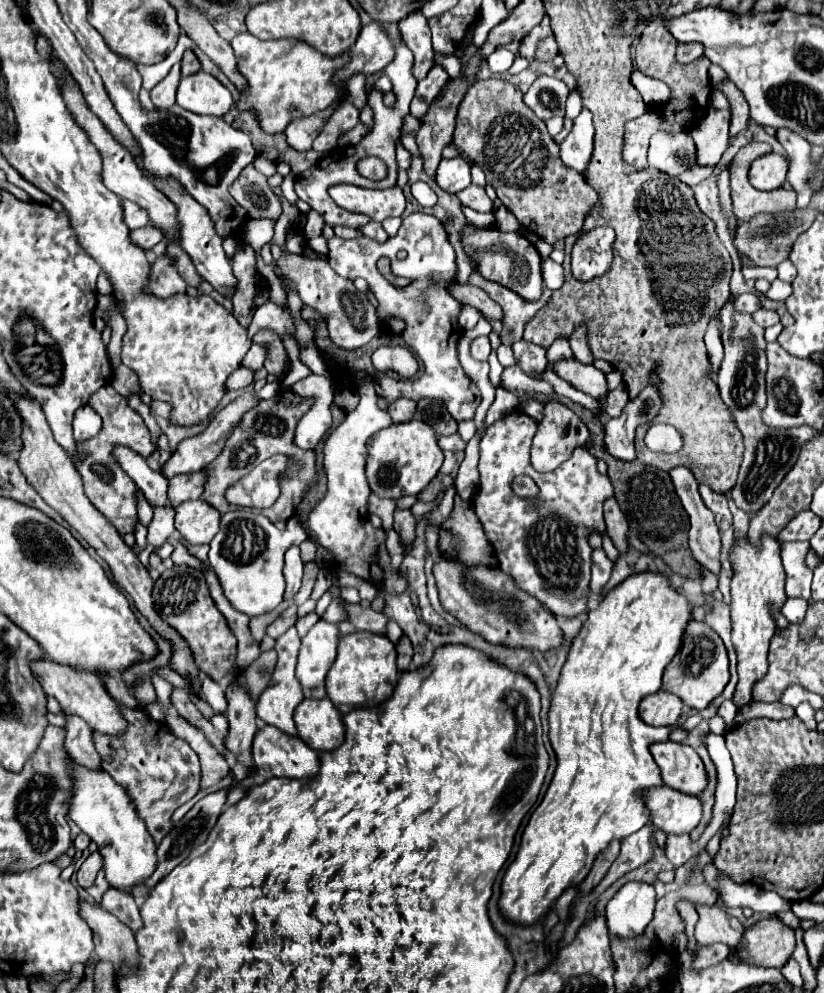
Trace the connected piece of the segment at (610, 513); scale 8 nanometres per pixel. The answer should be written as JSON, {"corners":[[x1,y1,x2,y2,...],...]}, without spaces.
{"corners":[[606,498,604,500,604,520,606,520,606,528,608,528,608,536,612,538,614,546,618,548,618,552,626,552,628,542,626,542,626,530,628,530,628,522,624,520,624,514,620,512,616,498]]}

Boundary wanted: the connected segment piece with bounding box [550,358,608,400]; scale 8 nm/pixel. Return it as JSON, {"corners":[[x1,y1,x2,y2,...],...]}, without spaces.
{"corners":[[572,358,572,360,560,360,560,364,552,364,550,368,566,382,570,382,576,390,590,394,596,400,608,394,606,376,592,364,580,364,578,360]]}

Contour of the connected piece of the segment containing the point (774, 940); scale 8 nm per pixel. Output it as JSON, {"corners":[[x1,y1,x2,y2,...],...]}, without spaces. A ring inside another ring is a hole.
{"corners":[[770,916,746,930,744,948,738,948,738,958,756,966,782,968,794,948,794,928,786,926,778,916]]}

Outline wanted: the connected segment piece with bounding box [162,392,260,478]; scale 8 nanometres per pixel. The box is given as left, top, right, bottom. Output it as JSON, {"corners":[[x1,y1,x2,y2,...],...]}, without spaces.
{"corners":[[244,392,242,396,238,396,238,398,236,398,234,402,230,402,226,408,222,408,222,410,218,412,218,416,212,418,212,422,208,424,208,428,206,428,202,434,198,434,198,436,194,436,194,438,186,438,186,440,182,440,182,442,178,444,176,452,174,452,174,454,168,458,168,462,162,466,162,474,164,474,166,478,172,478,172,476,176,476,176,474,190,474,190,472,196,472,196,470,208,466,210,462,214,462,214,458,222,454,224,444,226,444,228,436,232,434,232,430,240,424,244,412,250,410,250,408,254,408,254,406,258,406,258,404,260,404,260,398,258,398,254,392]]}

